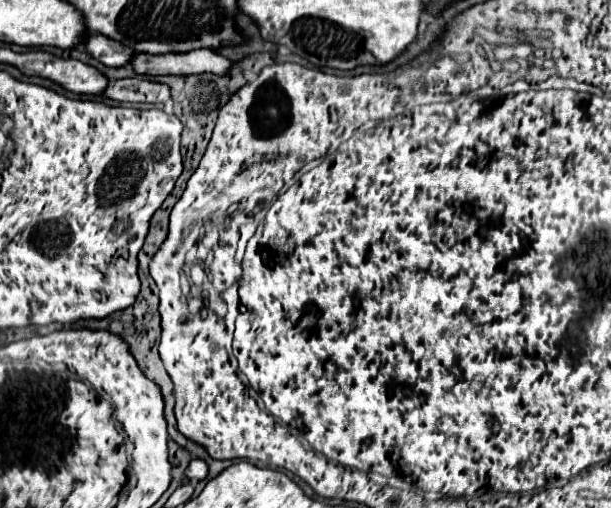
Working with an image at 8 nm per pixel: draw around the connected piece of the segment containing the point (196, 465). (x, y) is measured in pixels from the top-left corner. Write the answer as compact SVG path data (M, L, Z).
M191 459L191 463L189 463L189 467L187 467L187 477L191 479L191 481L201 481L201 479L205 479L207 477L207 463L203 461L203 459Z

